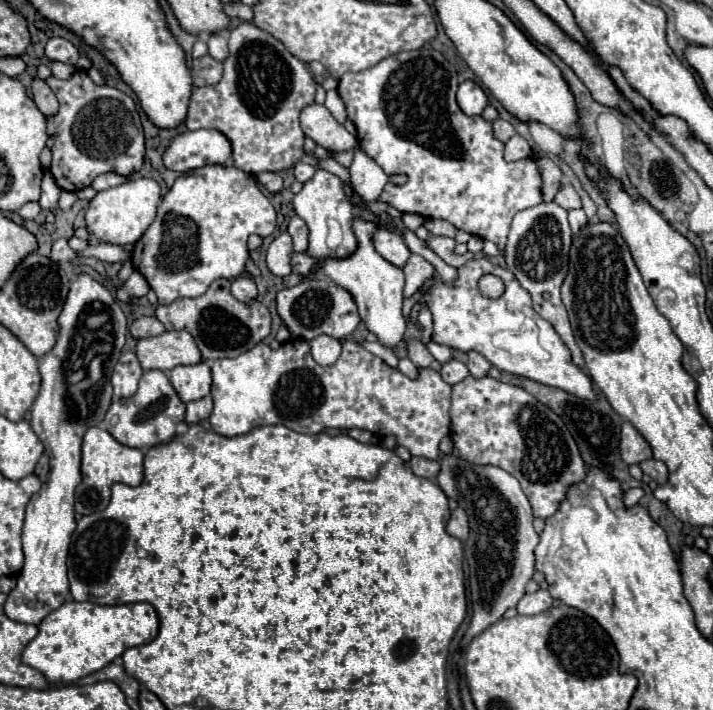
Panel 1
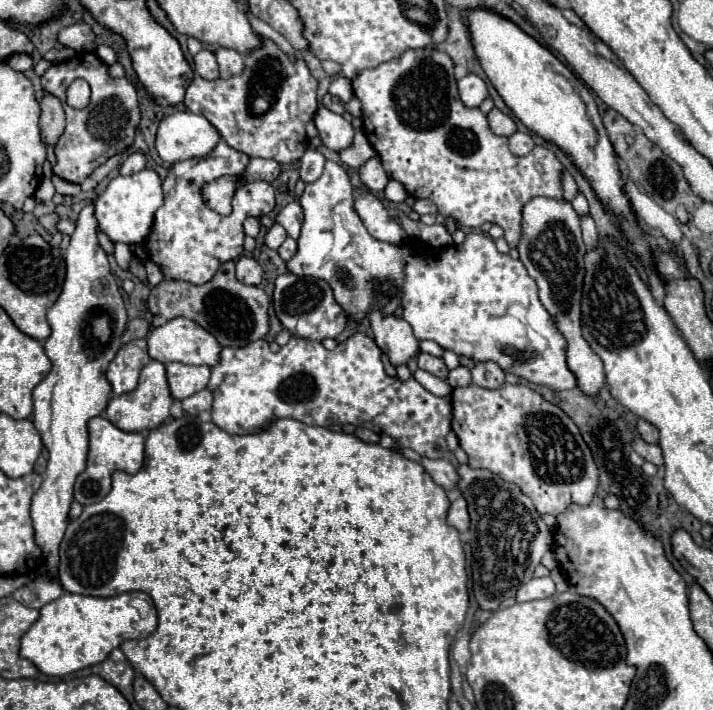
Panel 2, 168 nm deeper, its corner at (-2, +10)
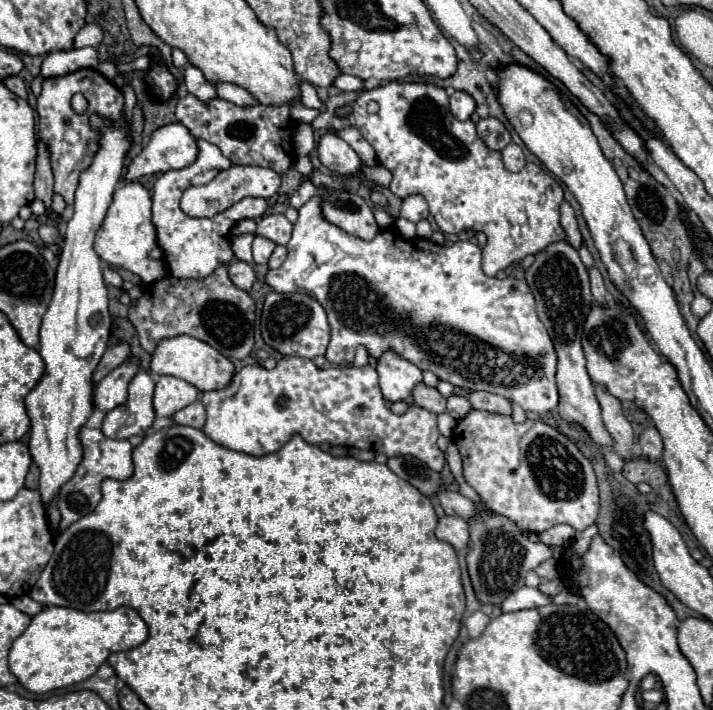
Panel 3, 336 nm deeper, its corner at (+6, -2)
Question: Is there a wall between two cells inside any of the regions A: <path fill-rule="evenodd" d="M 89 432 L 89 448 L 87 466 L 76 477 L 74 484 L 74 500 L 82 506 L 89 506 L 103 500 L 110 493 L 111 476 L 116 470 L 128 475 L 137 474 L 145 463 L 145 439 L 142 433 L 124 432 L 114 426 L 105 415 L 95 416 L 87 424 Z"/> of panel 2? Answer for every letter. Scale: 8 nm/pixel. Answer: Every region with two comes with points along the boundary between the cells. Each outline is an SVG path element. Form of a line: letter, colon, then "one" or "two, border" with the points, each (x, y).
A: one

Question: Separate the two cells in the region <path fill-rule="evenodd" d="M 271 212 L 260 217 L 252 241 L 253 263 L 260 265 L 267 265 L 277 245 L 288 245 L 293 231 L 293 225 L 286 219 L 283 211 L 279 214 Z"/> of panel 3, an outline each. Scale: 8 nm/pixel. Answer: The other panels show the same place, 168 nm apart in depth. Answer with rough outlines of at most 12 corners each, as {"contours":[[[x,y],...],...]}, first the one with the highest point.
{"contours":[[[283,211],[260,217],[255,235],[288,245],[293,225]],[[254,235],[253,263],[267,265],[276,243]]]}

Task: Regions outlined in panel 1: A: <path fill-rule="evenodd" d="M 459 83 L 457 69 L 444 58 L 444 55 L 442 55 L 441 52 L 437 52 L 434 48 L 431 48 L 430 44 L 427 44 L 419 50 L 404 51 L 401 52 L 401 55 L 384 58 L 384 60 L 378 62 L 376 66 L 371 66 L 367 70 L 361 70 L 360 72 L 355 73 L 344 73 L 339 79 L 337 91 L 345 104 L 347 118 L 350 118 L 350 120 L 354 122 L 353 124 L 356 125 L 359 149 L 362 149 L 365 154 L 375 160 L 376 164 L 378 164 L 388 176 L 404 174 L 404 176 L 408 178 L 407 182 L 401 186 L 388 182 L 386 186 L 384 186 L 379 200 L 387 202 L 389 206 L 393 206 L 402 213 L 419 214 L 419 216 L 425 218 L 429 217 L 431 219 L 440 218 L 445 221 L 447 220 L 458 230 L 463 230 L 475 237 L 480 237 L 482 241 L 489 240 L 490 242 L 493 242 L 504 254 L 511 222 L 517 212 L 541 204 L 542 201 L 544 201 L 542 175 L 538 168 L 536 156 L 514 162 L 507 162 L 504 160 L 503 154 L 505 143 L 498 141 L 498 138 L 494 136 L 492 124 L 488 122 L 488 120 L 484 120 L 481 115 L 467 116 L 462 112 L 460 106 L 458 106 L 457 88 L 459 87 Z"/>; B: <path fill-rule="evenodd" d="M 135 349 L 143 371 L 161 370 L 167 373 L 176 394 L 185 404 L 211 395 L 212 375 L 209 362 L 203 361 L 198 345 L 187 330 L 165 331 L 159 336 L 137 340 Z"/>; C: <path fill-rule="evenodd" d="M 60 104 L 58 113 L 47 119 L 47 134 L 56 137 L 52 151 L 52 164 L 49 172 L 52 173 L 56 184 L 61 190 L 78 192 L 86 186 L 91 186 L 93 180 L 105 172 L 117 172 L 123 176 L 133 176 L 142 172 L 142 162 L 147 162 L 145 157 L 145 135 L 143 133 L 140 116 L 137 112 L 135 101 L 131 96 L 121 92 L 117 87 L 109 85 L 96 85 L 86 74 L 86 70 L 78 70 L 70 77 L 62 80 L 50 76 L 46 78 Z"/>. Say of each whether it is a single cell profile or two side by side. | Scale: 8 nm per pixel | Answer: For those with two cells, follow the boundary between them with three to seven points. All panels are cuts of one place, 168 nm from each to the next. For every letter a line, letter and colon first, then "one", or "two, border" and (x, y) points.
A: one
B: two, border (203, 361), (192, 365), (176, 365), (167, 373)
C: one

